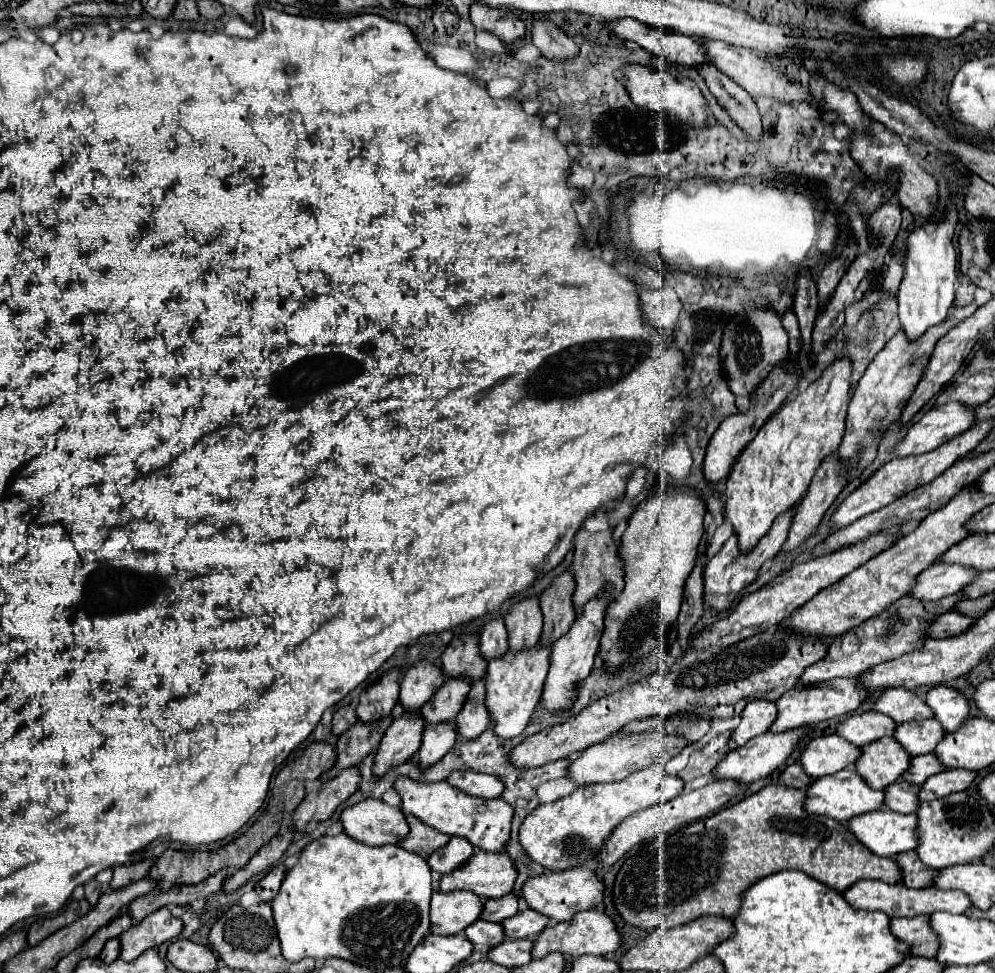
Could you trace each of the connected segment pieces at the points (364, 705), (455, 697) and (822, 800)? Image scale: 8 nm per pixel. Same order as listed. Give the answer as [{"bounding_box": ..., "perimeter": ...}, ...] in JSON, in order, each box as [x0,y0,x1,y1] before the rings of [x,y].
[{"bounding_box":[357,670,399,722],"perimeter":[[[391,670],[387,672],[377,684],[367,688],[365,694],[361,694],[359,706],[357,706],[357,718],[361,722],[375,722],[391,714],[393,706],[399,700],[399,672]]]},{"bounding_box":[419,680,471,724],"perimeter":[[[445,680],[445,684],[435,692],[435,696],[419,710],[425,724],[433,722],[453,722],[467,698],[471,684],[467,680]]]},{"bounding_box":[805,768,885,822],"perimeter":[[[845,768],[843,772],[813,780],[813,784],[807,788],[807,800],[805,800],[807,812],[825,814],[825,816],[829,816],[833,820],[841,820],[841,822],[847,822],[855,816],[879,810],[879,808],[883,808],[883,804],[885,804],[885,792],[869,788],[869,784],[857,774],[855,768]]]}]

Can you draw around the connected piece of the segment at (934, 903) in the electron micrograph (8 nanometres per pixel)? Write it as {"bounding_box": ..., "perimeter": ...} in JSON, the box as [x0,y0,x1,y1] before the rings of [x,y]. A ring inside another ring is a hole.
{"bounding_box":[843,880,971,918],"perimeter":[[[861,880],[853,884],[847,892],[843,892],[845,900],[849,900],[851,906],[859,910],[883,910],[891,918],[895,916],[919,916],[919,914],[933,914],[933,912],[949,912],[949,914],[963,914],[971,904],[971,898],[961,890],[941,890],[941,888],[907,888],[903,884],[885,884],[879,880]]]}

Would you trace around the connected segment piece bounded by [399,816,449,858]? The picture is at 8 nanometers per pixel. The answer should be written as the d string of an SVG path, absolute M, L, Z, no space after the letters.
M407 816L407 822L409 822L411 832L409 832L409 836L405 840L399 842L401 848L407 848L407 850L427 858L431 852L447 846L447 842L449 842L447 834L441 834L439 830L427 826L425 822L421 822L415 816Z

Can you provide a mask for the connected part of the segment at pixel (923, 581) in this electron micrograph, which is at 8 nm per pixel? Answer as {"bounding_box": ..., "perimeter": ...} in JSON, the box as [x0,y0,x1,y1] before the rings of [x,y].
{"bounding_box":[911,564,979,600],"perimeter":[[[935,564],[935,566],[927,568],[927,572],[923,572],[923,576],[919,576],[919,584],[915,584],[915,588],[911,590],[911,596],[923,596],[923,600],[937,600],[939,596],[957,594],[965,586],[969,586],[977,574],[979,574],[977,570],[961,566],[961,564]]]}

